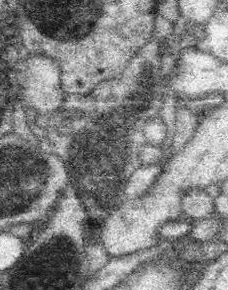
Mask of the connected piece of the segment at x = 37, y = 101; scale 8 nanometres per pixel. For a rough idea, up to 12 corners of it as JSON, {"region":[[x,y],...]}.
{"region":[[35,53],[23,67],[20,103],[38,115],[58,110],[58,62]]}

